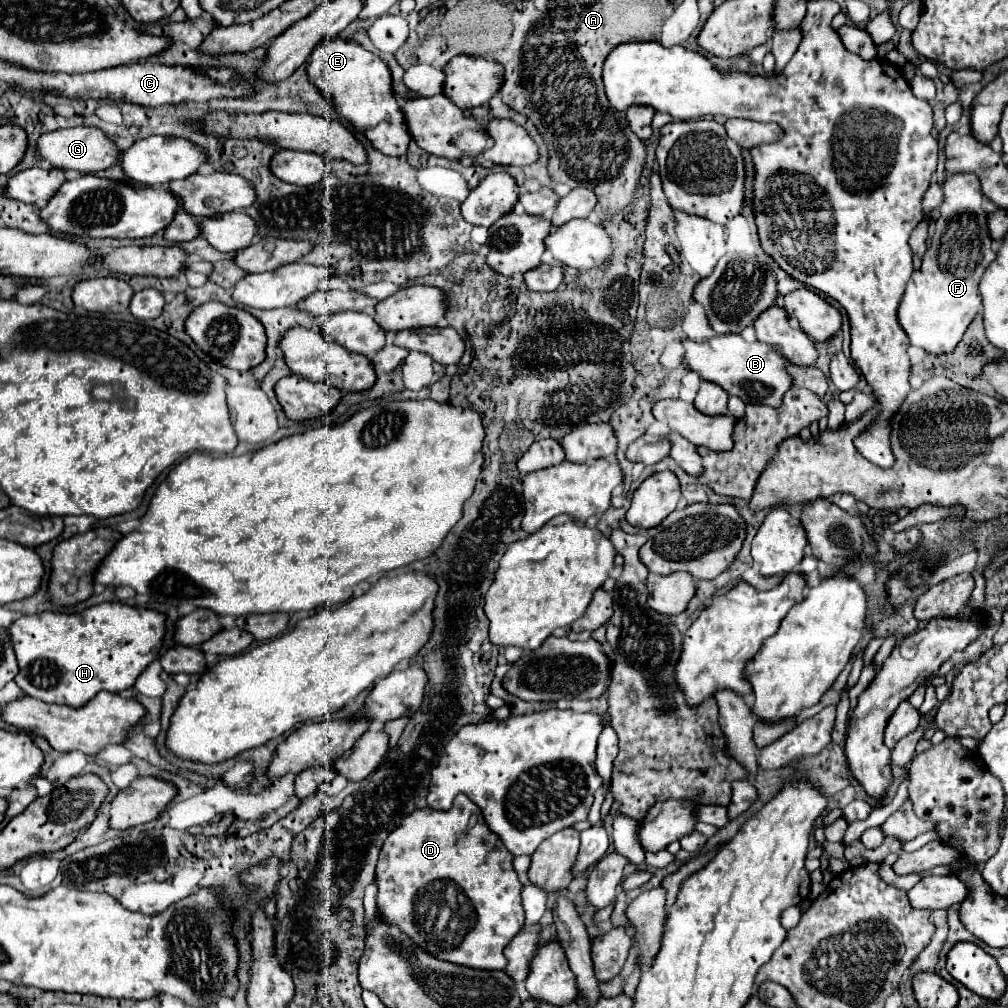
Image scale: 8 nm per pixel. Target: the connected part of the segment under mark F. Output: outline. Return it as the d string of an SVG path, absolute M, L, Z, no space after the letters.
M946 174L942 184L944 204L936 220L932 244L922 258L922 266L912 274L906 294L898 306L898 320L908 334L910 344L926 350L928 354L942 356L956 348L968 324L982 308L978 292L980 278L990 262L996 258L992 238L982 210L982 192L978 176L974 174Z

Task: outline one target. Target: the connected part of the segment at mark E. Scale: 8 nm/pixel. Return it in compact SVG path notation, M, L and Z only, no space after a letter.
M324 38L306 60L310 82L326 96L328 104L346 118L356 132L364 134L372 146L386 156L402 156L412 136L406 130L404 116L392 94L392 76L382 58L364 50L358 42L346 38Z

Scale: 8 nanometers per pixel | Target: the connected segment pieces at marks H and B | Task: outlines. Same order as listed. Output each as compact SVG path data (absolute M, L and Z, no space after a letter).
M104 602L86 608L82 614L42 612L34 616L20 616L6 628L20 668L14 682L22 688L24 694L36 700L42 700L46 704L64 704L70 708L84 706L100 690L114 694L128 690L134 686L140 672L144 672L144 668L158 656L158 648L164 636L164 618L166 616L160 612L132 608L120 602Z
M724 334L714 336L708 342L682 340L682 346L690 370L698 372L702 380L718 384L730 396L742 398L746 404L768 404L776 408L782 404L782 396L792 386L786 372L788 362L782 360L782 354L770 344L746 342L740 334Z

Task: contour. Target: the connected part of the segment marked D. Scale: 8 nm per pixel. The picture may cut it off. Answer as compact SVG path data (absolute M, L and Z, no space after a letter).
M464 794L454 798L450 810L434 810L430 806L414 810L402 818L402 824L394 828L382 844L376 866L378 910L418 946L442 960L470 968L502 970L506 968L504 948L524 924L520 904L522 884L512 866L512 858L502 840L490 832L486 820L482 820L480 808Z

